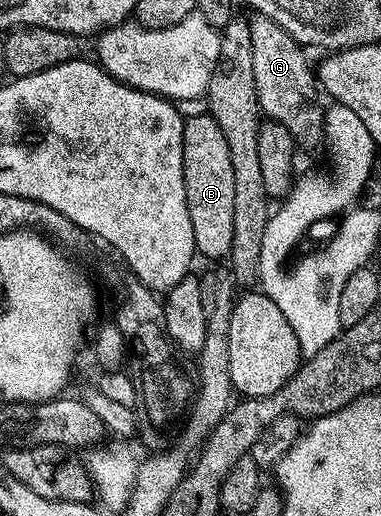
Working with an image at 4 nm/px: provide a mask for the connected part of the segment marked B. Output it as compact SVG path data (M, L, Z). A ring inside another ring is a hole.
M212 115L188 116L183 129L183 185L187 213L191 213L191 229L195 229L197 255L206 255L209 259L224 260L231 249L235 237L235 169L231 166L231 149L227 149L227 137Z

